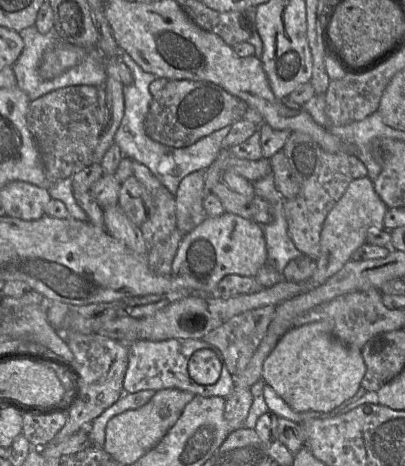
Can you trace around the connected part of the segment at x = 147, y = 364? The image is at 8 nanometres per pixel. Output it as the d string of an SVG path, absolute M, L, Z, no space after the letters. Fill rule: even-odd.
M169 339L163 341L138 340L128 344L128 367L123 381L125 393L142 390L159 391L175 388L204 397L219 396L227 398L234 390L234 377L229 373L220 351L211 344L195 339ZM198 350L210 350L217 356L221 365L221 375L212 385L197 384L188 373L188 361Z

